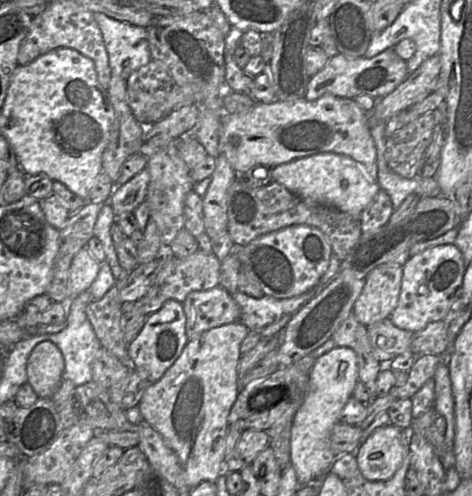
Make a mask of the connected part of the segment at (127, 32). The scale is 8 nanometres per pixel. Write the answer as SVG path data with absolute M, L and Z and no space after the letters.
M94 13L108 53L112 76L128 79L130 74L151 59L147 28Z

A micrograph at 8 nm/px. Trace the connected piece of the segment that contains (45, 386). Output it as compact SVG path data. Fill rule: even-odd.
M52 341L39 343L32 351L27 364L27 382L39 398L52 398L61 386L65 359Z

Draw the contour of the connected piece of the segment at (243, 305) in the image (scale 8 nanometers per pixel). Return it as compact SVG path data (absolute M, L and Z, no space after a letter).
M332 253L327 271L321 277L319 284L299 296L288 299L276 299L270 296L253 298L243 293L231 294L240 308L239 322L250 331L259 332L266 326L280 320L285 315L294 315L309 300L317 295L331 279L339 273L341 261Z

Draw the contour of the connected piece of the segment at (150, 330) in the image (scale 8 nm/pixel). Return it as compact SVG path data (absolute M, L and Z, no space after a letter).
M169 300L156 313L146 319L146 323L137 338L128 344L128 355L134 363L135 370L150 381L158 382L172 367L189 342L186 332L186 315L183 303Z

